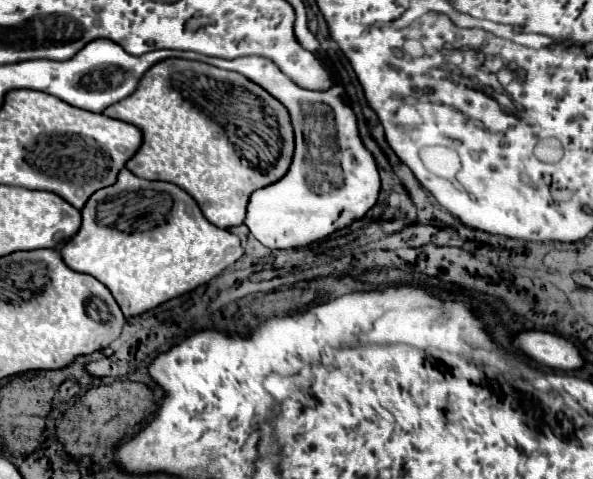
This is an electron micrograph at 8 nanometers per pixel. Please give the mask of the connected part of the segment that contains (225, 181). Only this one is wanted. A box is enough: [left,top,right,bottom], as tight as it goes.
[103,59,295,229]

